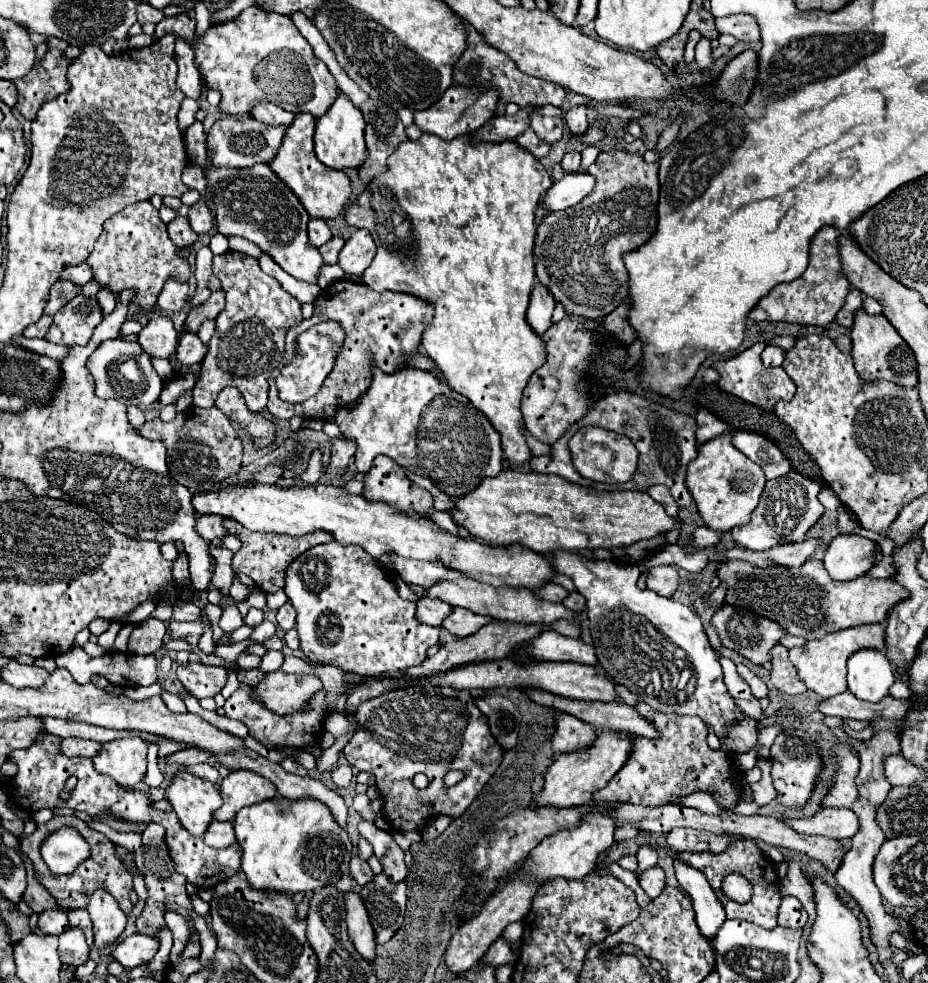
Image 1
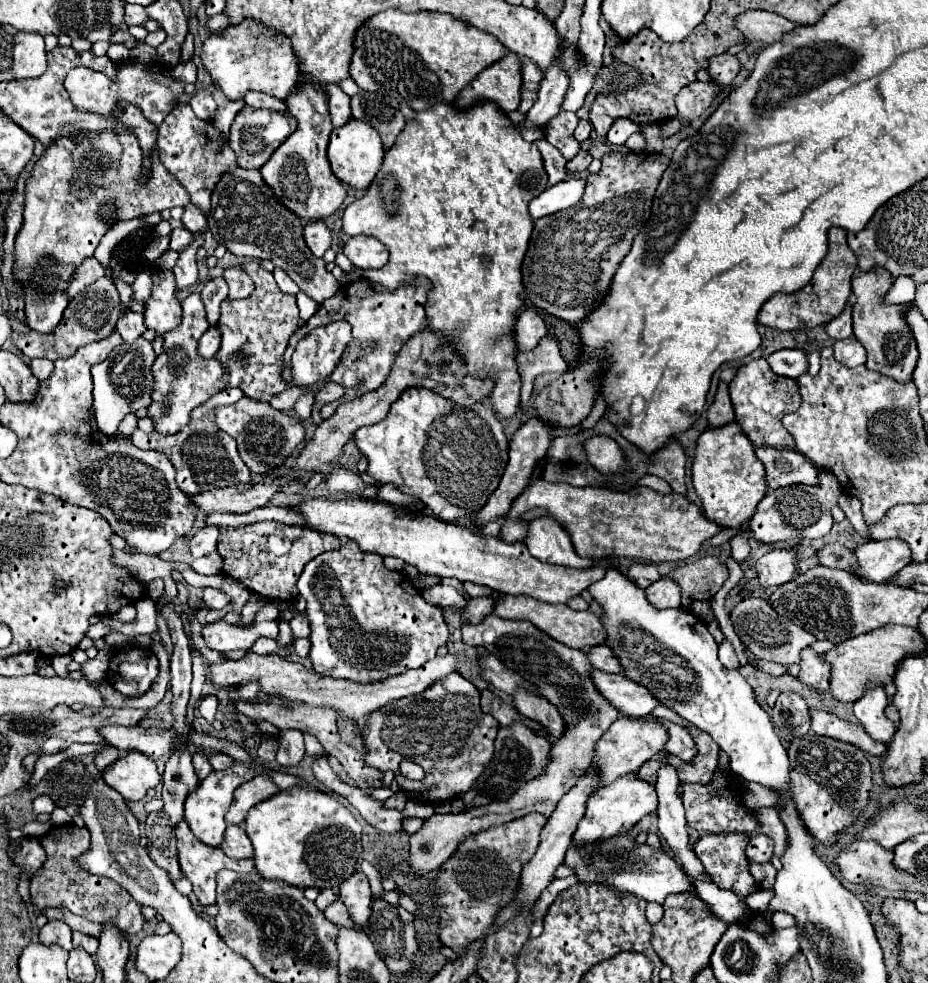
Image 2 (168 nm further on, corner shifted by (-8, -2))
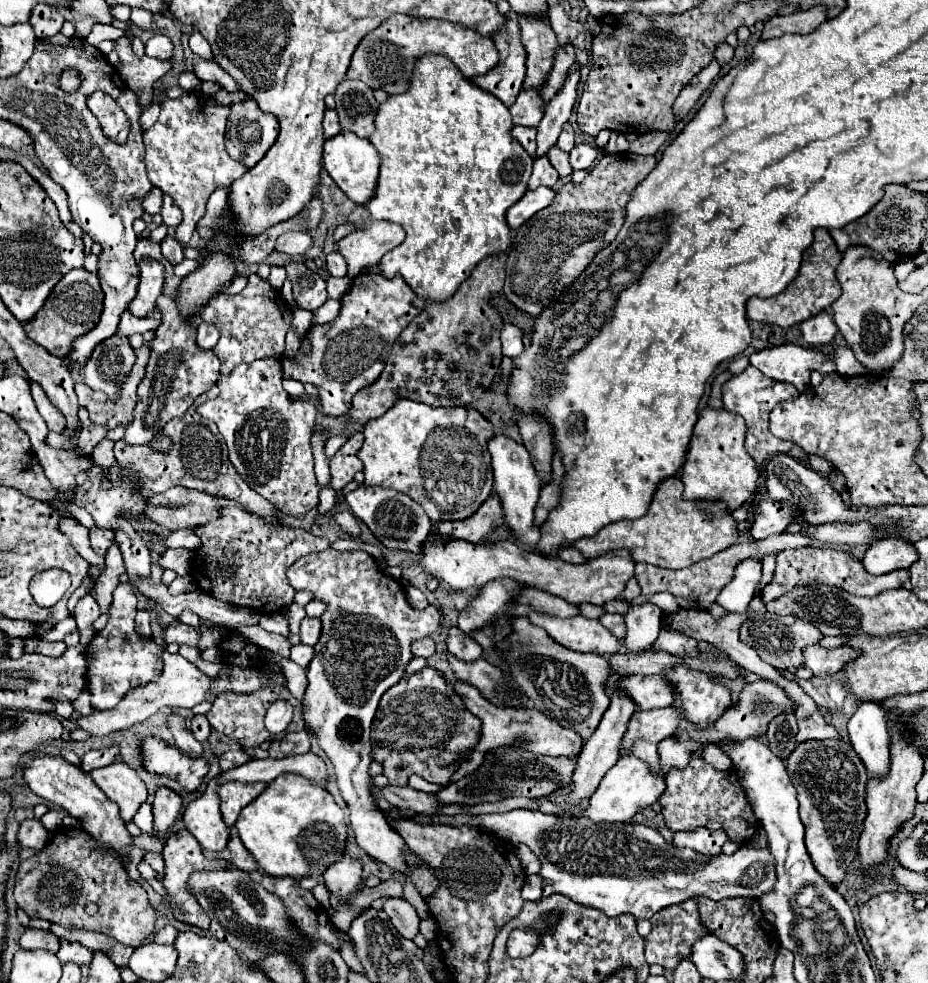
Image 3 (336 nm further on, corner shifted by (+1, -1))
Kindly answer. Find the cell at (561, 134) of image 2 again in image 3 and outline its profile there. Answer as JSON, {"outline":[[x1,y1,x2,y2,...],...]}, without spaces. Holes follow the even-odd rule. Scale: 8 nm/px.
{"outline":[[551,149,551,153,549,153,549,161,551,161,551,165,557,169,557,173,561,175,561,177,567,177,567,175,571,175,573,173,573,169,571,169,571,165,569,165,569,153,563,153,561,149]]}

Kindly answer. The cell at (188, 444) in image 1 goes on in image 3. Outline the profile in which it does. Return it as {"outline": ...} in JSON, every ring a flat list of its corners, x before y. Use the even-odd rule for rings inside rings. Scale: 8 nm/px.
{"outline":[[215,385,207,393,199,395,195,399,195,403,191,405,191,409,187,409,187,413,183,417,171,419,163,427,163,431,173,437,171,453,155,453,155,451,151,451,149,445,125,445,123,441,117,441,115,443,115,459,119,461,121,475,123,475,123,479,137,477,137,485,141,489,149,489,153,493,163,493,163,489,171,489,175,485,181,485,181,487,187,487,187,489,197,489,197,491,203,491,203,493,213,493,217,497,233,499,233,501,241,503,243,509,261,517,267,525,273,525,273,527,281,525,279,517,275,515,275,507,267,499,259,497,235,473,235,467,231,465,231,461,227,457,227,445,225,445,217,425,209,419,203,419,197,413,197,407,201,403,205,403,207,399,213,399,217,395,219,395,219,389]]}

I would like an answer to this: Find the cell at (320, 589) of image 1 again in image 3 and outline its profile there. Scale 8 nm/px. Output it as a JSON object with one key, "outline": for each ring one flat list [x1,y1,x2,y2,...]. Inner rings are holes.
{"outline":[[327,549,311,553,287,569,287,579,295,591,307,589,315,599,327,603,327,611,321,617,321,639,307,669,309,685,303,695,303,721,335,767,339,791,349,807,349,825,355,841,375,861,407,875,421,897,427,899,439,887,435,871,421,857,417,857,417,867,409,869,403,855,413,851,387,823,371,793,369,765,373,759,369,731,381,695,403,677,413,657,411,643,433,635,441,625,441,613,431,605,423,611,411,609,399,581,379,571,375,559,363,551,341,553]]}

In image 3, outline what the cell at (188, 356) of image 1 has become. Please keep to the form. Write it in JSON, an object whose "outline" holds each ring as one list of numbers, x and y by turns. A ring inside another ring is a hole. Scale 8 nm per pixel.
{"outline":[[201,321,197,325,197,345,201,349,213,349,219,341,219,329,215,325,209,325,205,321]]}

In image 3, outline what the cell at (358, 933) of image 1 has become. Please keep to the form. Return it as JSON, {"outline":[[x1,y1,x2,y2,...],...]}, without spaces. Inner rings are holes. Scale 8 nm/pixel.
{"outline":[[343,857,341,861,333,863,325,873,323,873,327,889,337,897,337,899,347,899,351,893,355,893,361,885,361,861]]}

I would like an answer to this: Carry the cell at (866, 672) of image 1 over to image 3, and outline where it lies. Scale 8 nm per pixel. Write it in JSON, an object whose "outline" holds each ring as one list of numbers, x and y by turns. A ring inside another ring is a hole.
{"outline":[[861,703,857,713,847,723,849,741,861,757,871,777,885,777,889,773,889,731,887,713,881,705]]}

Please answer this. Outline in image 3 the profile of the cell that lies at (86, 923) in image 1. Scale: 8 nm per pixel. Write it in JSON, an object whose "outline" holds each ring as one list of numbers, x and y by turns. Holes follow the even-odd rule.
{"outline":[[61,941,61,949,57,951,57,959,59,959,61,963,73,961,73,963,77,963,79,967,89,965,89,963,91,963,91,957,93,957,93,951,87,949,87,947,83,947,83,945,77,943,77,941]]}

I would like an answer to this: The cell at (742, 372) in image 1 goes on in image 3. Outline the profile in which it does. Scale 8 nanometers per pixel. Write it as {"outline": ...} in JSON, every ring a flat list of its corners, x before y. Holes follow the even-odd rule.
{"outline":[[749,365,741,375,735,375,733,379,729,379,725,385,723,385,723,403,725,403,725,409,727,411,735,411,739,415,743,415,745,423,747,423,747,439,745,439,745,449,747,453,755,459,757,467,761,471,765,471,765,463,777,455,777,453,785,453,789,457,795,457,797,461,805,463,809,457,807,453,803,453,803,449,799,449,795,443,791,441,783,441,783,439,777,439,771,431,769,431,769,413,771,409,781,403,781,401,787,401,787,399,795,399,799,395,799,391,793,387,793,385,787,385,787,383,781,383,781,381,775,381,775,379,769,379,765,377,757,367]]}

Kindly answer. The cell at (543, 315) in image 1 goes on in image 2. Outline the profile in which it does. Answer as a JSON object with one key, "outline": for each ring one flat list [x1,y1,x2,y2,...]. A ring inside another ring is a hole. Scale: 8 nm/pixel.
{"outline":[[534,308,520,312,518,322,516,322,516,338,520,342,522,352,532,350,538,344,538,340,546,334,548,334,548,326]]}

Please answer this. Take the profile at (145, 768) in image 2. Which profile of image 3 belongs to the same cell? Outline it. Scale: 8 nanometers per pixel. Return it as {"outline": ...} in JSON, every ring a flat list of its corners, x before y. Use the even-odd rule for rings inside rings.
{"outline":[[113,763,101,769,93,769,89,771,89,777,107,795,109,801,119,805,119,813,125,823,133,819,141,803,147,799,145,783,127,763]]}

